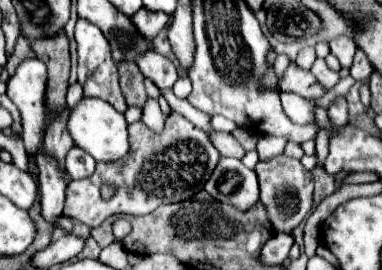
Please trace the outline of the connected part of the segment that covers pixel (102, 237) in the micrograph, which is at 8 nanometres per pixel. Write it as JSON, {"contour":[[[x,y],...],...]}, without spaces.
{"contour":[[[113,216],[107,218],[99,228],[93,228],[93,230],[91,230],[91,236],[97,240],[97,244],[99,244],[101,248],[105,248],[105,246],[109,246],[109,244],[115,242],[115,236],[113,236],[113,232],[111,232],[111,224],[113,224]]]}

